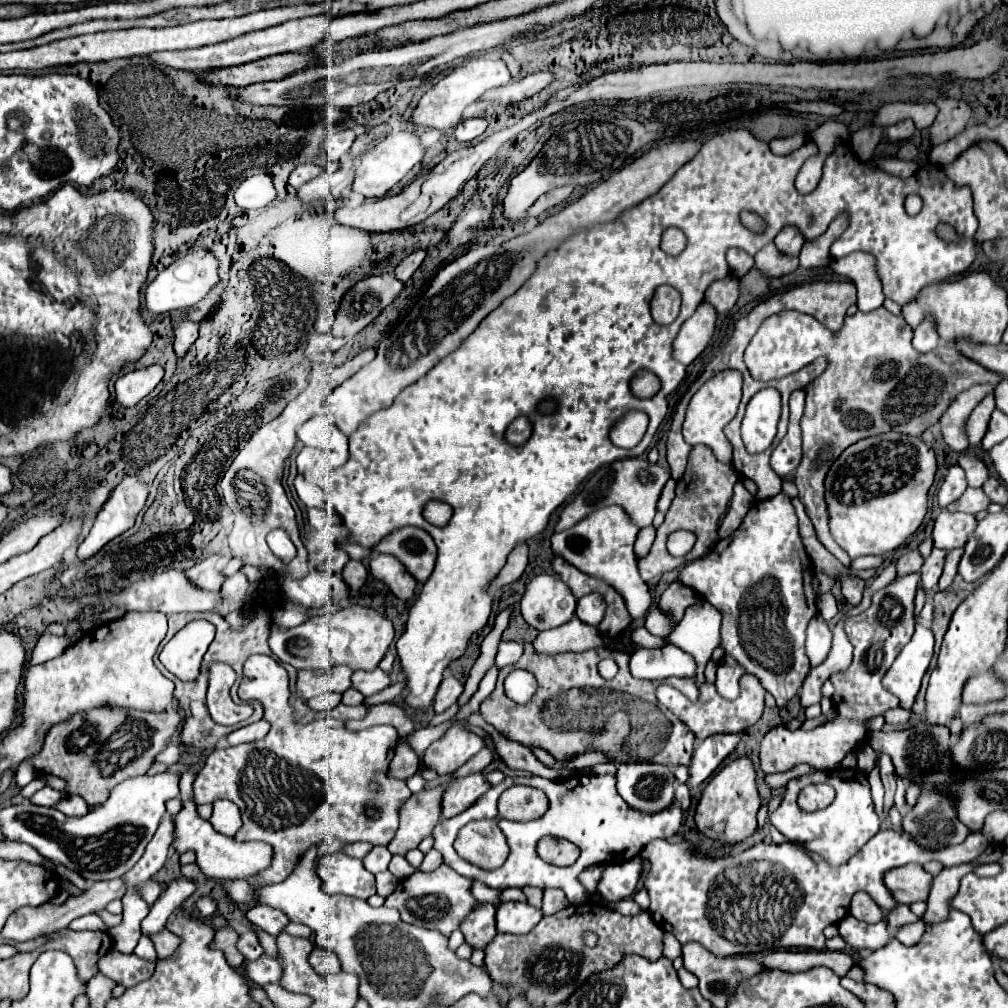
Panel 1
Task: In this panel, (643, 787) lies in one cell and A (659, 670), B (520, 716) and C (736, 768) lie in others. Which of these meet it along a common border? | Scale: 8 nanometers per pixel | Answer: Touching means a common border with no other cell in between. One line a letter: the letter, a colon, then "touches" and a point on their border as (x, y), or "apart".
A: apart
B: touches (656, 763)
C: apart

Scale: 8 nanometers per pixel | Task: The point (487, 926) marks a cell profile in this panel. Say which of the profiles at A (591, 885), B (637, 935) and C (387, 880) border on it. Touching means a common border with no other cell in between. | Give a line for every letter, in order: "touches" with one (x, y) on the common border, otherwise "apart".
A: apart
B: touches (491, 941)
C: apart

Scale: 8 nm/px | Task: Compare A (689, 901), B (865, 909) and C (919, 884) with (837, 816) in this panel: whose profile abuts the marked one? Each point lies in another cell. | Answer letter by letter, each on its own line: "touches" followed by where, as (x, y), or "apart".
A: touches (824, 858)
B: apart
C: apart

